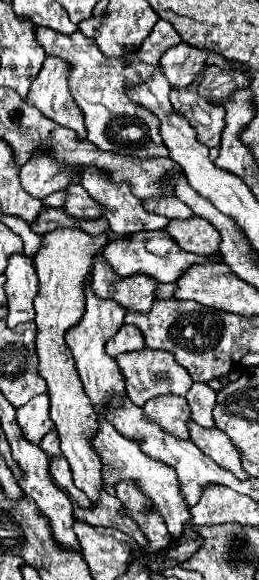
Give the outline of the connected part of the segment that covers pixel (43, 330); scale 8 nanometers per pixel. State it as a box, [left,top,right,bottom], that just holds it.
[34,226,108,502]

